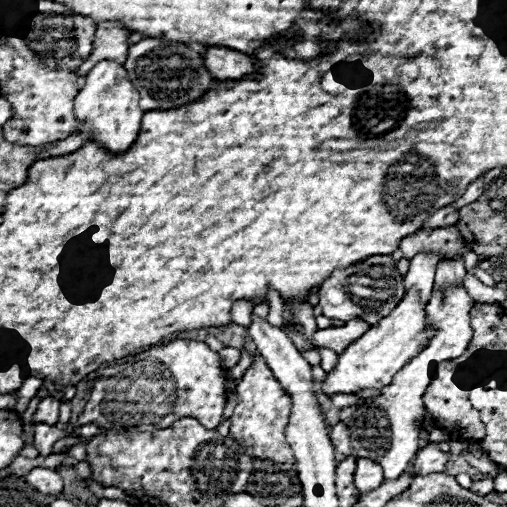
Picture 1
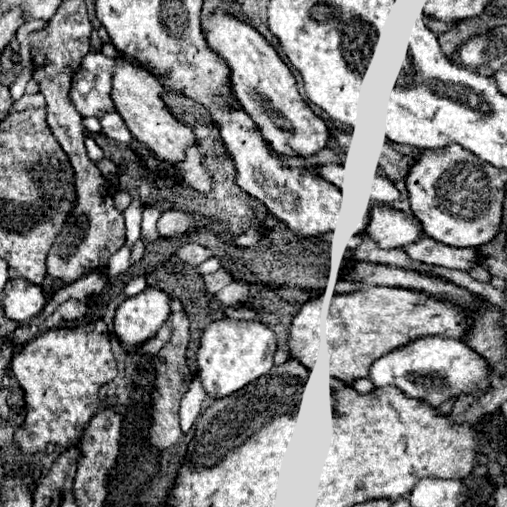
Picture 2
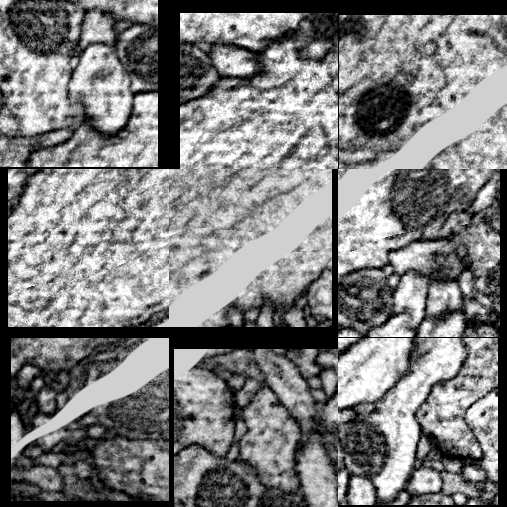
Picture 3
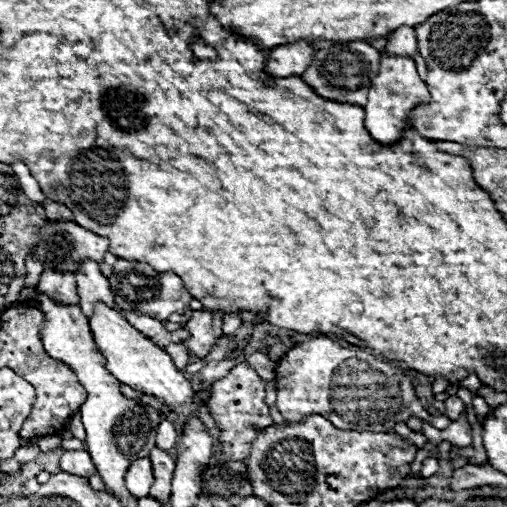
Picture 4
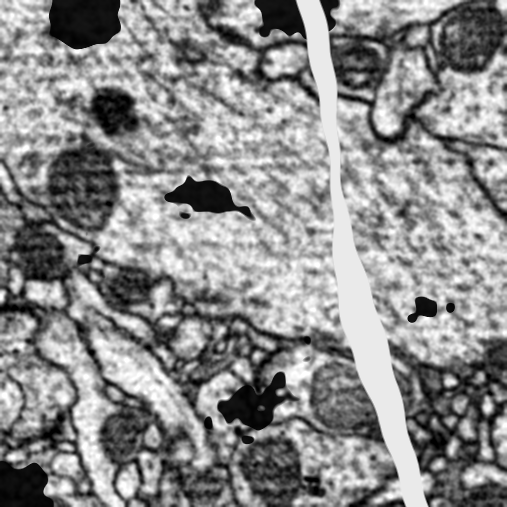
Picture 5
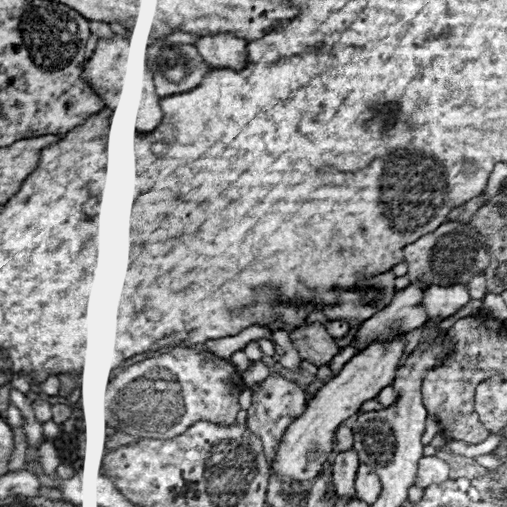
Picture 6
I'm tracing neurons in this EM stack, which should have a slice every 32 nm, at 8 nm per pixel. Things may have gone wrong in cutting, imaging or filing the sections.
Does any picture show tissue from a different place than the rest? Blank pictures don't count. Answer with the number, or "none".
2

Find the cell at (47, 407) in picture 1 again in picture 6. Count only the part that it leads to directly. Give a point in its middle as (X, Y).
(42, 409)

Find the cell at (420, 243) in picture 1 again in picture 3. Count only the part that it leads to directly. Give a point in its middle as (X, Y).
(438, 260)

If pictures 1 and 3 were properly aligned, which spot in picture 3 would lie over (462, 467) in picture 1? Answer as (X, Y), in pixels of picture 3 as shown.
(458, 488)

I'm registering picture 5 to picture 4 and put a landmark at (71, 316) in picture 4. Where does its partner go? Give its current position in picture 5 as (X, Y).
(59, 319)

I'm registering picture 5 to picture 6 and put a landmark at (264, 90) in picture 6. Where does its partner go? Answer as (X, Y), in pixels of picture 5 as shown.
(248, 98)

